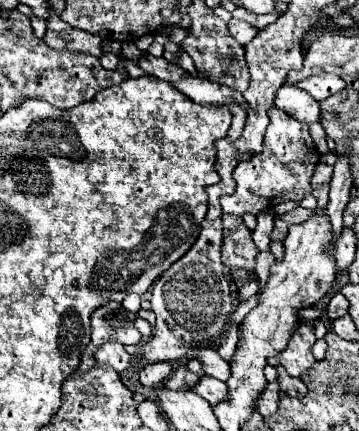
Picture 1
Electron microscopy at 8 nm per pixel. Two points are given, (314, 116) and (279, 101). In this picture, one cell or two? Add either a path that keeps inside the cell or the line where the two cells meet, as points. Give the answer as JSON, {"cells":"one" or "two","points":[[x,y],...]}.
{"cells":"one","points":[[297,103]]}

